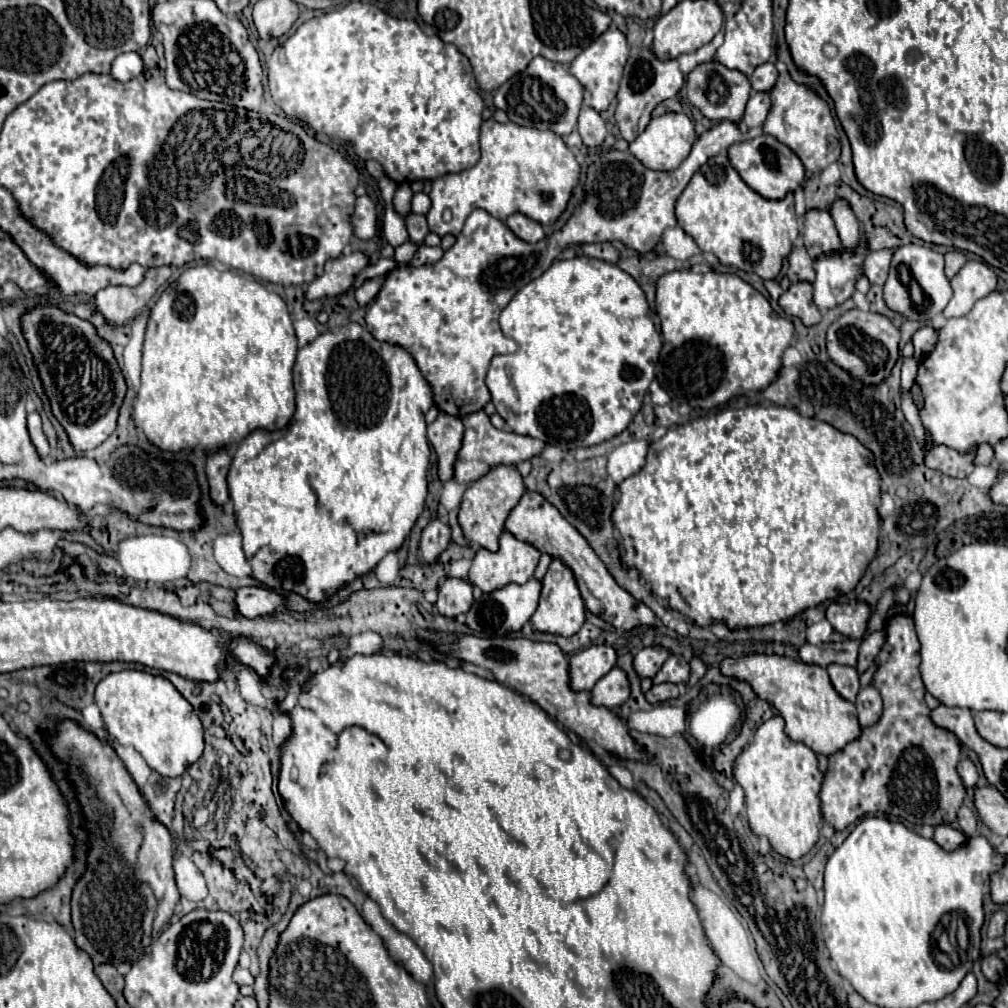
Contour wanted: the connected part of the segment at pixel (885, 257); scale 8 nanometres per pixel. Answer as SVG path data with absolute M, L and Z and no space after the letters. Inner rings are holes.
M877 250L877 252L869 252L863 260L863 272L869 278L871 284L879 284L883 286L889 274L889 266L891 266L891 250Z

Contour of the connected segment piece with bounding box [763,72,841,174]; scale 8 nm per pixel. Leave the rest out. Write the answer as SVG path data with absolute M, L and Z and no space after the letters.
M787 72L779 74L777 84L769 94L771 94L773 108L763 126L763 134L769 134L777 138L781 144L789 146L801 158L809 174L817 174L829 164L837 162L841 154L841 142L829 106L809 88L795 84Z

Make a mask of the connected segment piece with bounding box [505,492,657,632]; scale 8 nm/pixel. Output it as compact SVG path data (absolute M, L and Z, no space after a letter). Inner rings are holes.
M525 492L523 498L519 500L519 504L511 510L511 516L507 518L505 530L509 530L515 538L519 538L527 544L533 544L539 552L545 552L551 558L557 558L565 566L569 566L575 580L577 580L577 586L579 586L579 592L583 596L587 610L591 614L603 618L613 628L629 632L639 626L655 626L657 624L655 614L643 602L635 600L629 592L625 592L613 580L613 576L607 572L605 564L591 550L587 540L583 540L583 536L567 520L563 520L559 510L555 506L551 506L543 496L539 496L535 492Z

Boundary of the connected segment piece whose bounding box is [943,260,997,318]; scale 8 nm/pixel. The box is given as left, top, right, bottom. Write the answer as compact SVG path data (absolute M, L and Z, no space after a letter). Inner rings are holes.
M969 260L961 268L961 272L955 278L951 278L951 286L953 286L953 298L943 310L947 318L967 314L977 300L995 292L997 274L985 262Z

